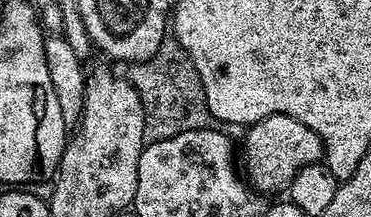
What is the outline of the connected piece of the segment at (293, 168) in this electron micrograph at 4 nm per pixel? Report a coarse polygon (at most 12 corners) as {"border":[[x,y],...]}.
{"border":[[291,115],[248,126],[244,180],[262,195],[288,190],[322,157],[321,137]]}

